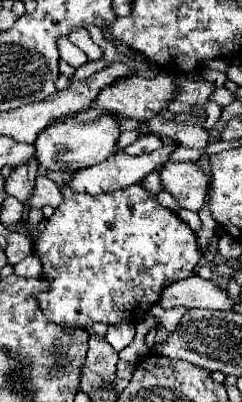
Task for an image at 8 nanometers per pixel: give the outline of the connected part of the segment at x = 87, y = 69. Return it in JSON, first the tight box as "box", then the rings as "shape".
{"box":[71,60,108,83],"shape":[[[105,60],[87,62],[83,66],[75,69],[75,73],[71,77],[71,82],[73,83],[87,79],[91,74],[103,70],[105,67],[107,67],[107,65],[108,63]]]}

